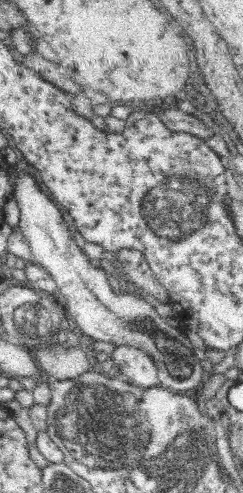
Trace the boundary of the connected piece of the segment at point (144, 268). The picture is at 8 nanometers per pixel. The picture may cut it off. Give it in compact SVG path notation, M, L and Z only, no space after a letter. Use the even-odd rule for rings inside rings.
M118 249L115 253L121 263L121 266L116 265L115 267L120 269L122 276L128 279L130 283L138 286L140 289L138 293L148 294L162 304L169 302L166 289L158 282L154 274L152 274L150 266L146 264L144 256L138 250Z

